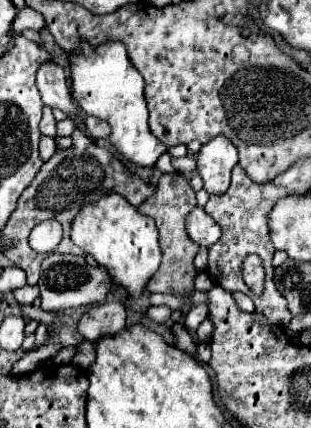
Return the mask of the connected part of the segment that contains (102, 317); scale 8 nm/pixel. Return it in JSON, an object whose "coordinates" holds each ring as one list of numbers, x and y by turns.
{"coordinates":[[104,303,90,309,78,325,78,331,92,343,102,335,116,335,126,325,126,309,122,303]]}

